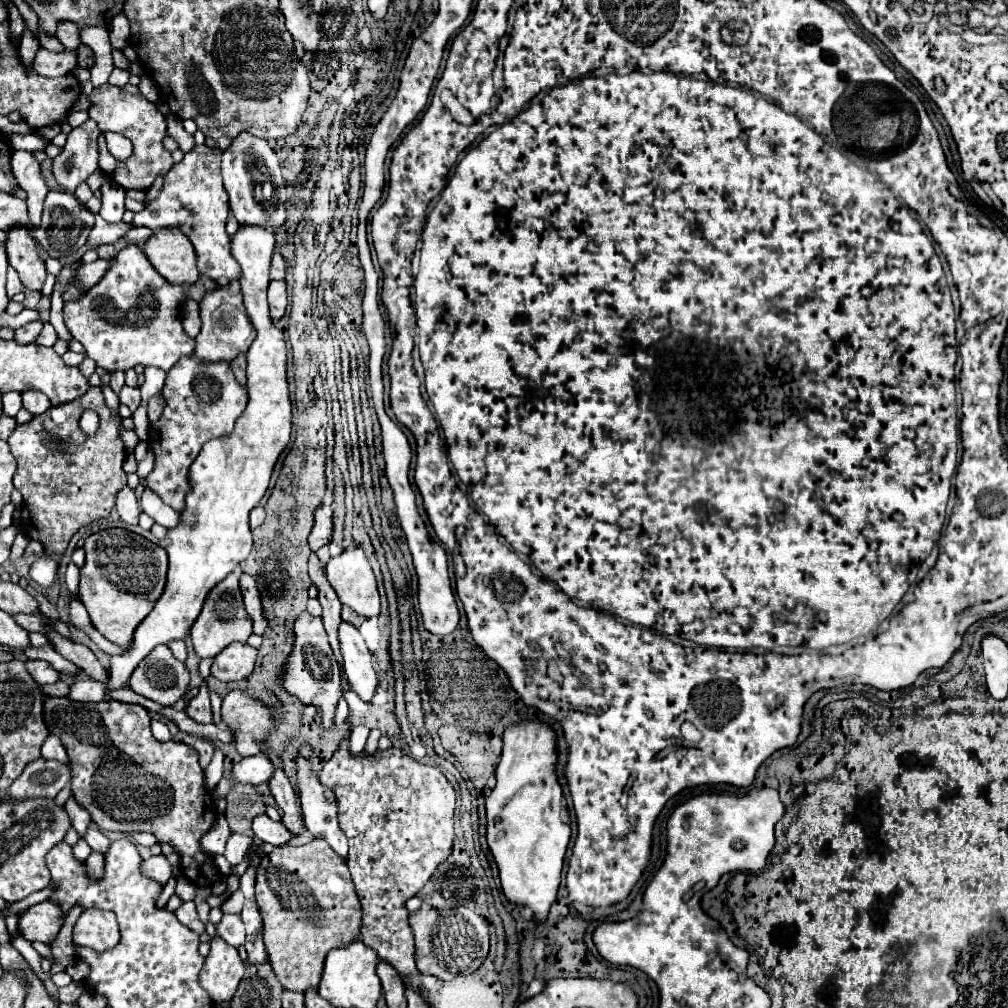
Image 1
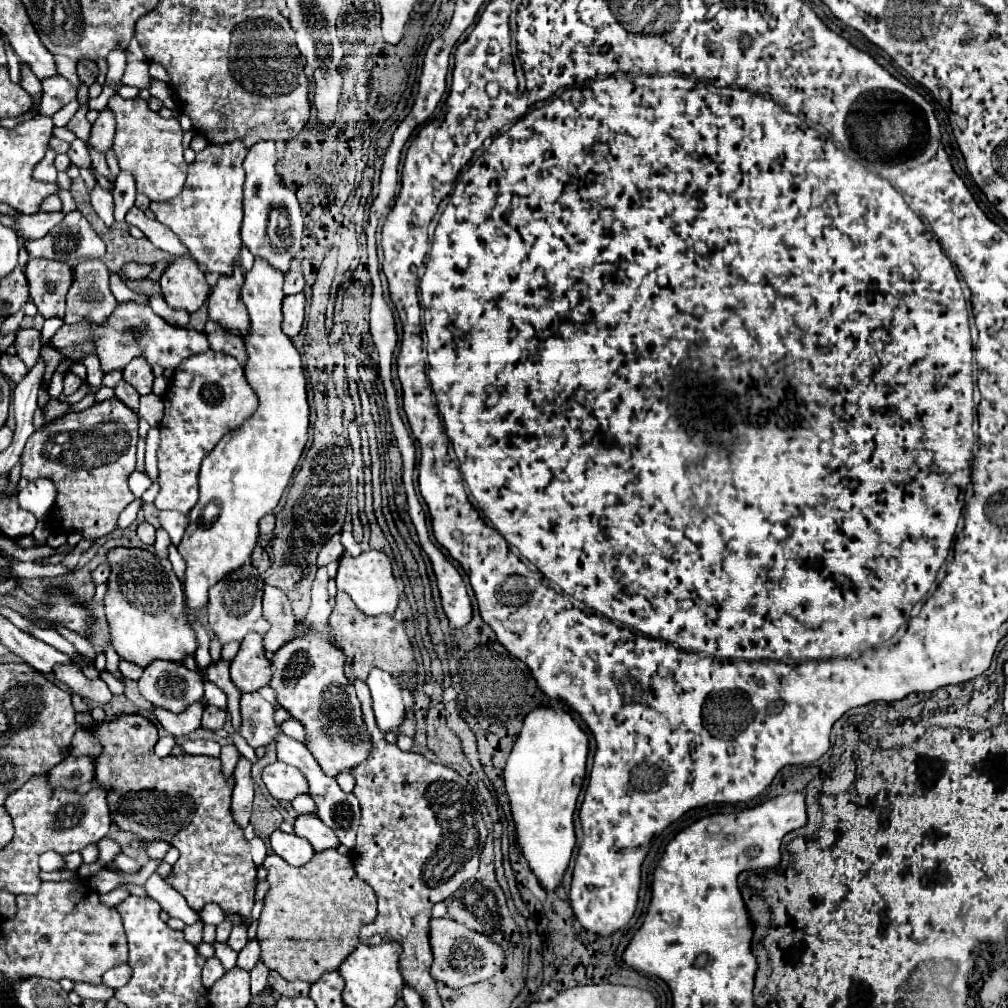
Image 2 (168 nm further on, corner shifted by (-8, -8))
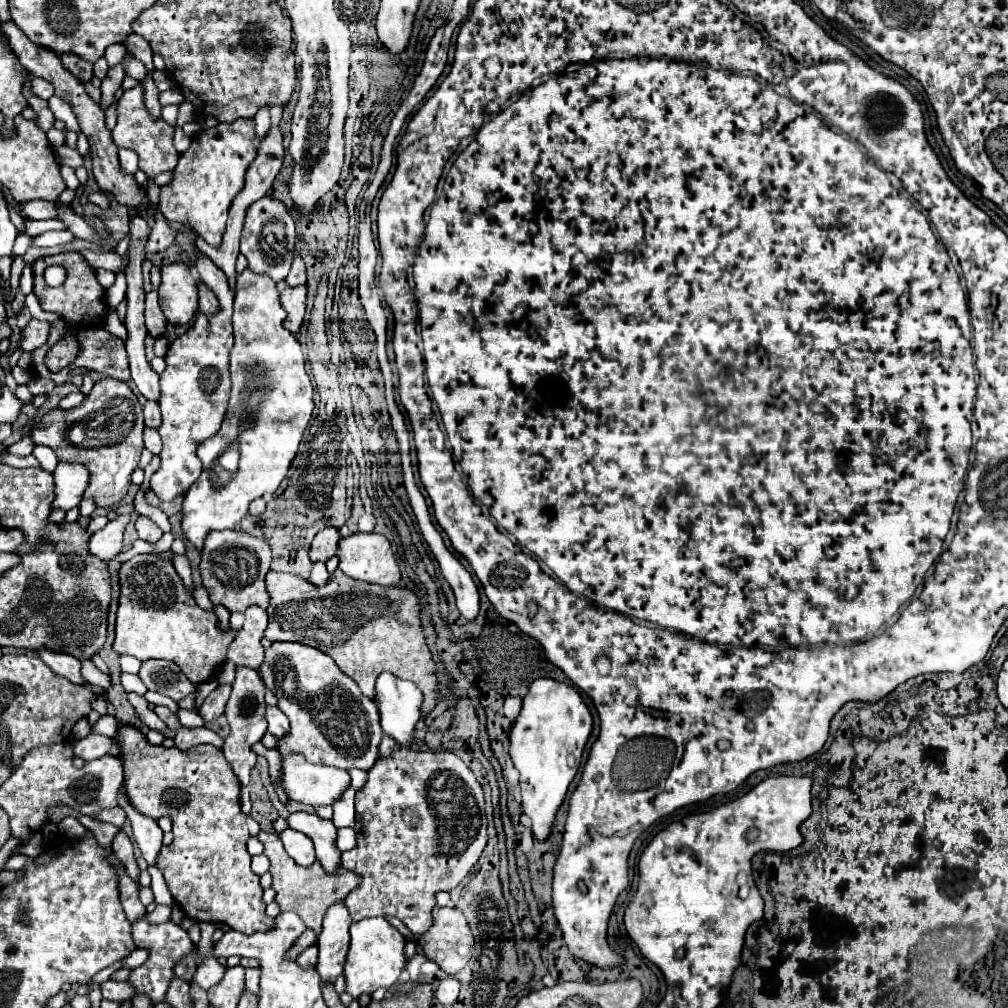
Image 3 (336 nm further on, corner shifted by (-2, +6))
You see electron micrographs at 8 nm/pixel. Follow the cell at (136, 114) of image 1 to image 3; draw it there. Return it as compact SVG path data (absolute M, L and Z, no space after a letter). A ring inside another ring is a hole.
M135 86L125 90L123 96L115 102L117 106L117 126L113 128L113 142L117 148L131 148L139 156L139 170L147 174L147 178L155 178L161 172L171 172L177 166L179 152L173 146L175 128L167 124L163 118L153 118L143 104L143 88Z

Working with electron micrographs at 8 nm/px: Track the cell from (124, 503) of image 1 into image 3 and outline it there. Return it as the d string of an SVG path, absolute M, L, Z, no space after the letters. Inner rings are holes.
M139 516L137 522L135 522L135 528L137 528L139 538L149 540L149 542L157 542L161 538L161 534L163 534L161 528L153 520L149 520L147 516Z

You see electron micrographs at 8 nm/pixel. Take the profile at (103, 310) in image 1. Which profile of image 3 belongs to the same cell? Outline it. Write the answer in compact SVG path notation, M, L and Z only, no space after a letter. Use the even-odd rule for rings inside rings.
M31 320L25 328L23 328L23 342L21 348L23 350L35 350L39 346L43 346L47 342L49 336L49 322L39 322L39 320Z

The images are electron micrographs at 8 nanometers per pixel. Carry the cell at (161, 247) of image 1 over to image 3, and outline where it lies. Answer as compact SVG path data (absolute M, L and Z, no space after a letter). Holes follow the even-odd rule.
M173 262L161 268L159 306L165 318L179 326L189 324L197 312L197 280L185 262Z

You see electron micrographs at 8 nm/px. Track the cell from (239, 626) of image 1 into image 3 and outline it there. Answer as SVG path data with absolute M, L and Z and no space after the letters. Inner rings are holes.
M237 530L213 532L205 540L205 550L201 552L203 588L209 592L215 606L221 604L229 612L245 612L253 604L267 608L269 596L265 590L265 574L269 570L269 562L271 550L263 540Z

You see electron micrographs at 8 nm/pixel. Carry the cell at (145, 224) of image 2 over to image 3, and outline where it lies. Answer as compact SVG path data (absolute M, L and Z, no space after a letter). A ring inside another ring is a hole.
M195 250L195 270L199 272L199 278L215 292L219 298L221 310L213 316L199 314L193 326L175 338L169 344L169 352L165 356L167 368L161 374L161 416L163 422L157 428L163 450L161 450L161 466L151 476L151 490L161 500L173 500L175 496L181 496L189 490L189 486L199 478L201 474L201 460L197 458L197 446L199 442L211 438L217 434L227 402L231 392L231 378L229 378L229 358L233 350L233 332L231 332L231 312L233 312L233 290L227 286L225 274L213 264L213 260Z

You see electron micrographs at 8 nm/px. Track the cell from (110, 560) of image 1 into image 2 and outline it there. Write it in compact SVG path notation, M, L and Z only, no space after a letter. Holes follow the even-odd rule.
M115 548L109 552L109 566L113 568L109 576L109 586L105 594L105 614L111 630L111 644L121 660L131 660L143 668L155 660L183 662L185 656L195 658L199 642L187 618L187 608L183 608L183 588L175 576L171 562L157 558L153 552L141 548Z

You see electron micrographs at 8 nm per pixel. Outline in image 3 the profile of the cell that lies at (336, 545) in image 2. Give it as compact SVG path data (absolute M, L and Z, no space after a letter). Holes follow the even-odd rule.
M333 526L323 528L313 538L313 544L311 544L311 550L309 550L311 560L313 562L325 562L325 560L329 560L331 556L335 556L337 544L339 544L339 530L333 528Z

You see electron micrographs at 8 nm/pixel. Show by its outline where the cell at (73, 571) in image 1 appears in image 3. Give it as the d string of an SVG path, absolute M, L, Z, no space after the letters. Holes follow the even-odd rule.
M180 709L177 716L179 722L187 728L201 727L204 725L204 720L196 711Z

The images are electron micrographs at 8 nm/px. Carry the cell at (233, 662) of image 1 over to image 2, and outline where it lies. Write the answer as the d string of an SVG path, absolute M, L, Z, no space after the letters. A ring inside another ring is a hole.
M249 632L231 662L231 678L241 692L255 692L269 684L271 662L265 658L263 636Z

